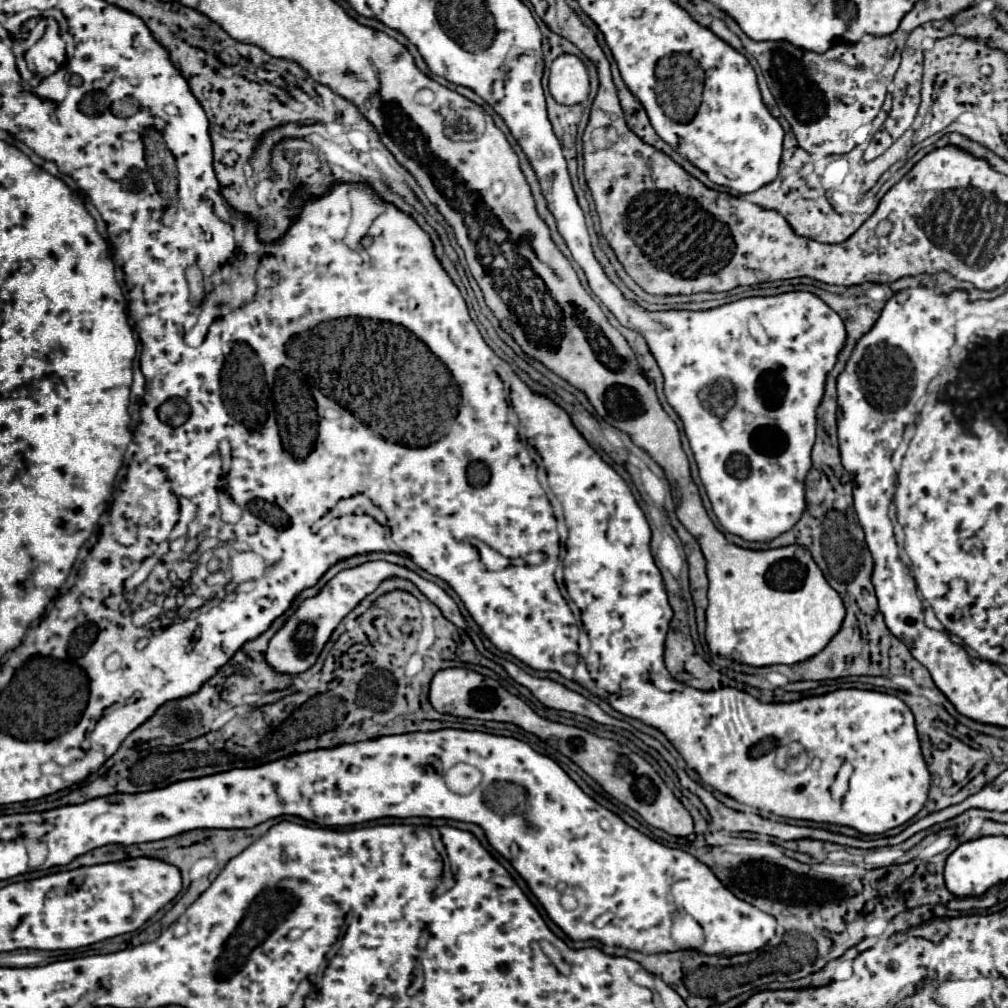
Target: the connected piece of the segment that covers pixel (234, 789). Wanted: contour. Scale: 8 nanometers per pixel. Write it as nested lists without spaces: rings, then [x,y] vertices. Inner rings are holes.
[[[437,730],[437,732],[411,732],[411,734],[401,734],[401,736],[381,736],[381,738],[373,738],[373,740],[365,740],[365,742],[355,742],[355,744],[341,744],[337,748],[329,748],[329,750],[311,750],[311,752],[303,752],[303,754],[295,754],[295,756],[289,756],[289,758],[283,758],[283,760],[275,760],[275,762],[269,762],[269,764],[263,764],[263,766],[257,766],[257,768],[235,768],[235,770],[229,770],[229,772],[221,772],[221,774],[213,774],[213,776],[205,776],[205,778],[197,778],[197,780],[183,780],[183,782],[175,782],[167,788],[161,788],[161,790],[151,790],[151,792],[141,792],[141,794],[115,794],[115,796],[103,796],[103,798],[95,798],[95,800],[89,800],[89,802],[83,802],[83,804],[77,804],[77,806],[61,806],[61,808],[55,808],[55,810],[49,810],[49,812],[41,812],[37,816],[31,816],[31,814],[25,814],[25,818],[37,818],[37,820],[47,820],[47,818],[55,818],[55,828],[43,836],[43,840],[47,842],[47,848],[49,848],[49,856],[47,856],[47,868],[51,866],[65,866],[69,864],[71,860],[75,860],[77,856],[83,856],[87,854],[89,850],[95,850],[99,846],[107,846],[107,844],[123,844],[123,846],[129,846],[129,844],[139,844],[139,842],[153,842],[153,840],[163,840],[163,838],[169,838],[169,836],[177,836],[177,834],[183,834],[183,832],[189,832],[189,830],[195,829],[247,829],[269,820],[269,818],[277,818],[277,816],[299,816],[299,818],[305,818],[309,822],[315,822],[319,826],[353,826],[353,824],[363,824],[363,822],[369,822],[369,820],[377,820],[377,818],[409,818],[409,816],[429,816],[429,818],[451,818],[451,820],[461,820],[461,822],[473,822],[473,824],[479,824],[485,834],[487,834],[487,840],[489,844],[503,856],[511,862],[511,866],[519,872],[519,876],[527,882],[529,890],[535,894],[535,898],[541,902],[541,906],[545,908],[547,916],[571,938],[571,940],[599,940],[603,944],[609,944],[609,946],[621,946],[621,948],[629,948],[629,950],[637,950],[637,952],[643,952],[643,954],[659,954],[659,952],[671,952],[673,950],[673,938],[671,938],[671,916],[675,912],[679,914],[691,914],[697,918],[697,922],[703,926],[705,930],[705,944],[703,944],[703,952],[705,954],[713,954],[713,956],[723,956],[723,958],[731,958],[731,956],[739,956],[739,954],[749,954],[749,952],[755,952],[759,948],[763,948],[773,936],[775,936],[775,928],[777,928],[777,922],[773,916],[761,912],[759,908],[739,900],[735,894],[731,894],[727,888],[723,888],[723,884],[717,880],[717,876],[703,864],[699,862],[695,856],[683,852],[683,850],[673,850],[673,848],[667,848],[667,846],[661,846],[657,844],[655,840],[647,838],[645,834],[641,834],[639,830],[631,828],[629,824],[625,824],[619,816],[615,816],[613,812],[609,812],[607,808],[603,808],[601,804],[597,804],[593,798],[589,798],[565,772],[563,768],[553,762],[551,758],[535,752],[529,744],[521,742],[521,740],[515,740],[515,738],[505,738],[505,736],[495,736],[495,734],[487,734],[487,732],[467,732],[467,730]],[[431,756],[437,756],[441,762],[443,762],[443,772],[449,770],[451,766],[455,766],[457,762],[465,762],[465,764],[471,764],[475,768],[479,768],[483,772],[483,782],[469,794],[469,796],[459,796],[455,792],[451,792],[447,786],[445,786],[445,780],[443,776],[427,764],[427,760]],[[493,782],[513,782],[513,784],[519,784],[527,790],[529,794],[529,808],[525,814],[509,814],[509,816],[499,816],[493,806],[485,800],[485,794],[487,794],[487,788],[493,784]],[[601,820],[607,820],[611,822],[611,830],[605,830],[601,828]],[[575,901],[577,901],[577,908],[575,910],[563,910],[561,904],[569,904],[569,909],[574,909]],[[605,912],[613,912],[615,918],[605,926],[605,928],[595,928],[593,926],[593,920],[599,918],[601,914]]]

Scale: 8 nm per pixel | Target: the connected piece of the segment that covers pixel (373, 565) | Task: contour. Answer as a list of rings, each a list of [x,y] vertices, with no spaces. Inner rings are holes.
[[[365,562],[365,564],[357,566],[357,568],[339,572],[331,582],[327,582],[327,586],[325,586],[317,596],[307,598],[305,602],[301,602],[299,608],[297,608],[297,612],[295,612],[295,614],[285,622],[285,626],[271,638],[269,648],[267,648],[267,652],[265,652],[265,662],[267,662],[275,672],[279,672],[279,674],[301,674],[301,672],[309,670],[309,668],[317,662],[323,646],[327,644],[327,640],[329,640],[331,632],[337,628],[337,624],[339,624],[367,594],[375,592],[377,586],[379,586],[383,580],[387,580],[387,578],[407,578],[407,580],[411,580],[411,582],[421,590],[421,594],[427,596],[427,598],[443,612],[443,616],[445,616],[449,622],[453,622],[455,626],[463,628],[463,616],[461,616],[457,604],[453,602],[453,598],[451,598],[443,588],[439,588],[437,584],[433,584],[433,582],[421,578],[419,574],[415,574],[415,572],[407,570],[407,568],[401,568],[401,566],[395,566],[395,564],[389,564],[389,562]]]

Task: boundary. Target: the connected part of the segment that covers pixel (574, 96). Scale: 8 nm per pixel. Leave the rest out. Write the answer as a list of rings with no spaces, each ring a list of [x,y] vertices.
[[[563,54],[553,60],[549,74],[549,92],[559,104],[581,104],[589,96],[587,68],[577,56]]]

